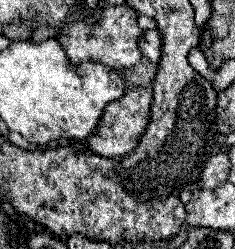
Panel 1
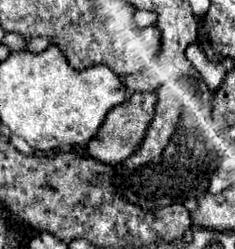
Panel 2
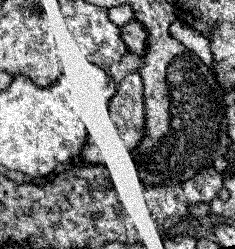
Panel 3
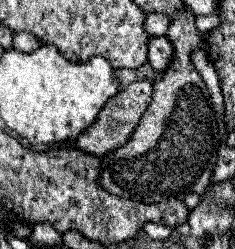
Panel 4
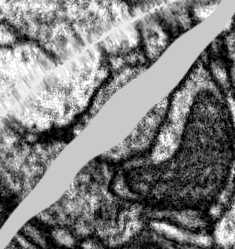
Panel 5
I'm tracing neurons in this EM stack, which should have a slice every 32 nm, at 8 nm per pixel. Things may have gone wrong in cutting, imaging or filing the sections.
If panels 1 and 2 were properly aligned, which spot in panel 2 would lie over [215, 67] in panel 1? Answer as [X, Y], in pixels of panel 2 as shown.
[211, 61]

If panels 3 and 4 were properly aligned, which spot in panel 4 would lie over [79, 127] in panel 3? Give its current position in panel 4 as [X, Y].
[91, 112]

